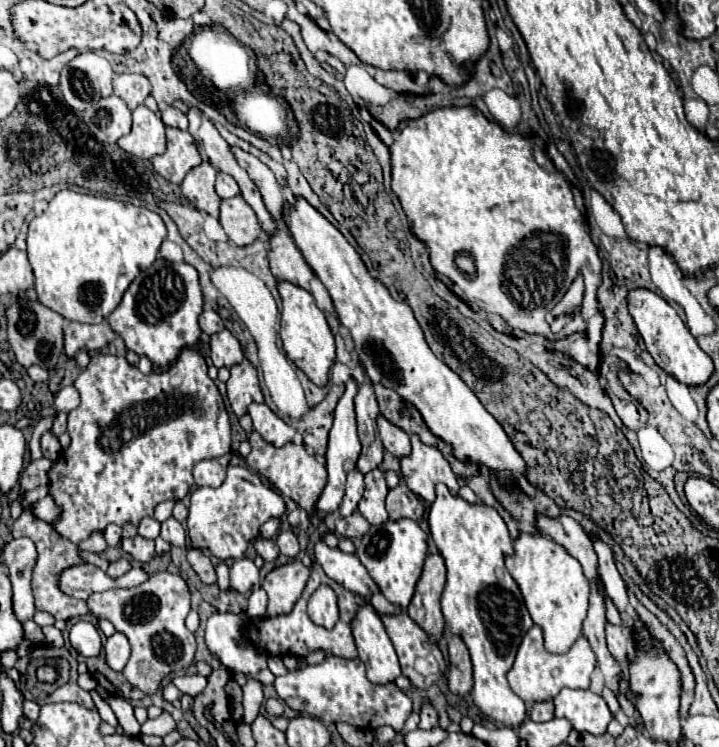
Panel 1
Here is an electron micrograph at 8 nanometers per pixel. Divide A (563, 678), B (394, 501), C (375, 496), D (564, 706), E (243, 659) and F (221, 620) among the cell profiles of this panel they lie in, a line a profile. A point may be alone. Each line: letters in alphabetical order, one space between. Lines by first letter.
A
B
C
D
E F

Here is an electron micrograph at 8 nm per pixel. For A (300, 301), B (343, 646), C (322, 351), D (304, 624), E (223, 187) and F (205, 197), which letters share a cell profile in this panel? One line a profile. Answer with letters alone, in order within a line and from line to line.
A C
B D
E
F

